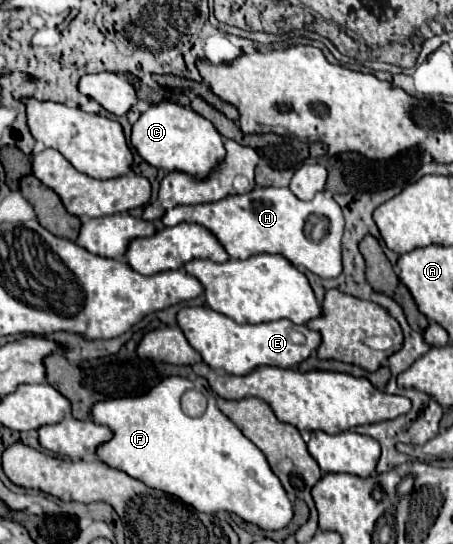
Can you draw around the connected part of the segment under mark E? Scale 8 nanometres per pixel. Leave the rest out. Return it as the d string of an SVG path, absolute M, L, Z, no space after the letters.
M185 306L177 312L177 324L183 330L189 344L201 354L203 362L213 370L223 370L227 374L245 376L259 366L293 368L309 358L321 344L321 334L309 330L307 326L295 326L289 320L275 320L263 324L237 324L231 318L217 314L211 308Z

